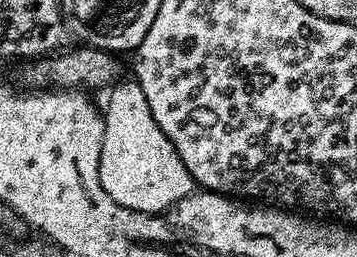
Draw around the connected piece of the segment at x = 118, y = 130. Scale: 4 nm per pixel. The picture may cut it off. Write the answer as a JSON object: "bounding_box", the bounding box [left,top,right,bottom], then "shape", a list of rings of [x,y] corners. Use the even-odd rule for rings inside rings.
{"bounding_box":[98,80,196,214],"shape":[[[133,80],[121,82],[109,87],[110,99],[104,105],[106,127],[98,157],[100,184],[116,204],[136,212],[160,214],[175,206],[179,198],[195,193],[196,183],[184,168],[172,140],[156,124],[140,84]]]}

